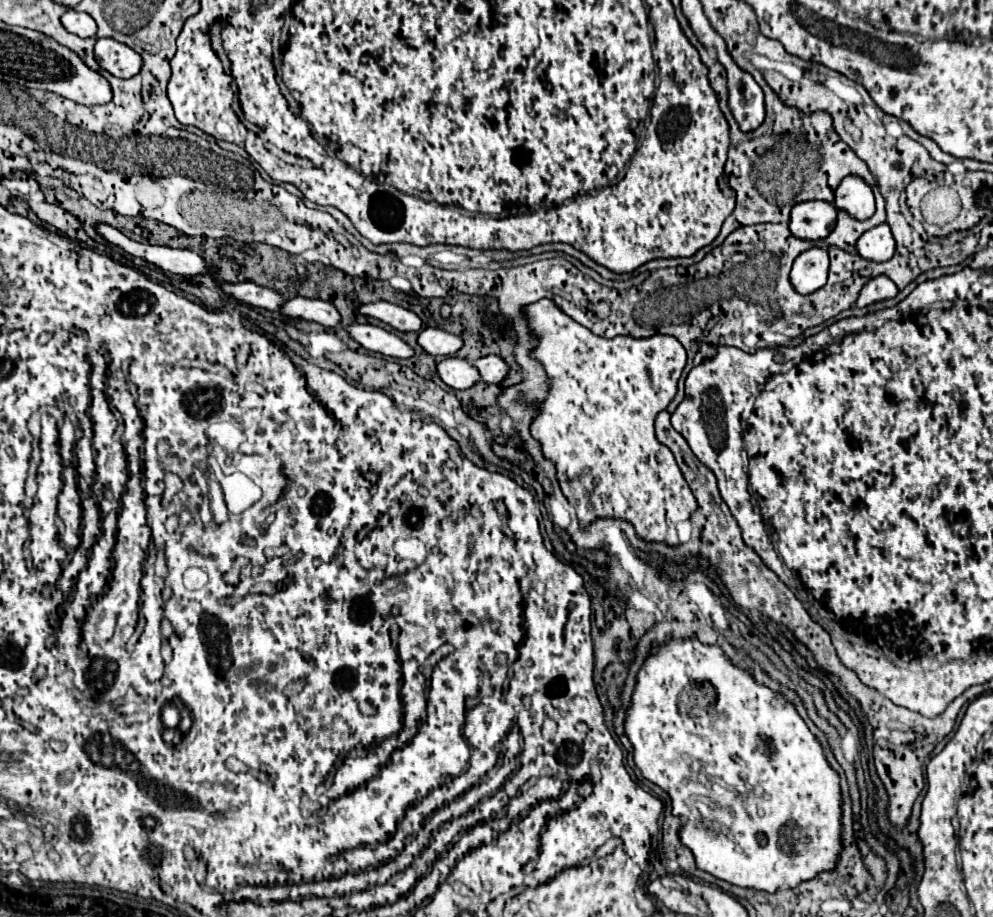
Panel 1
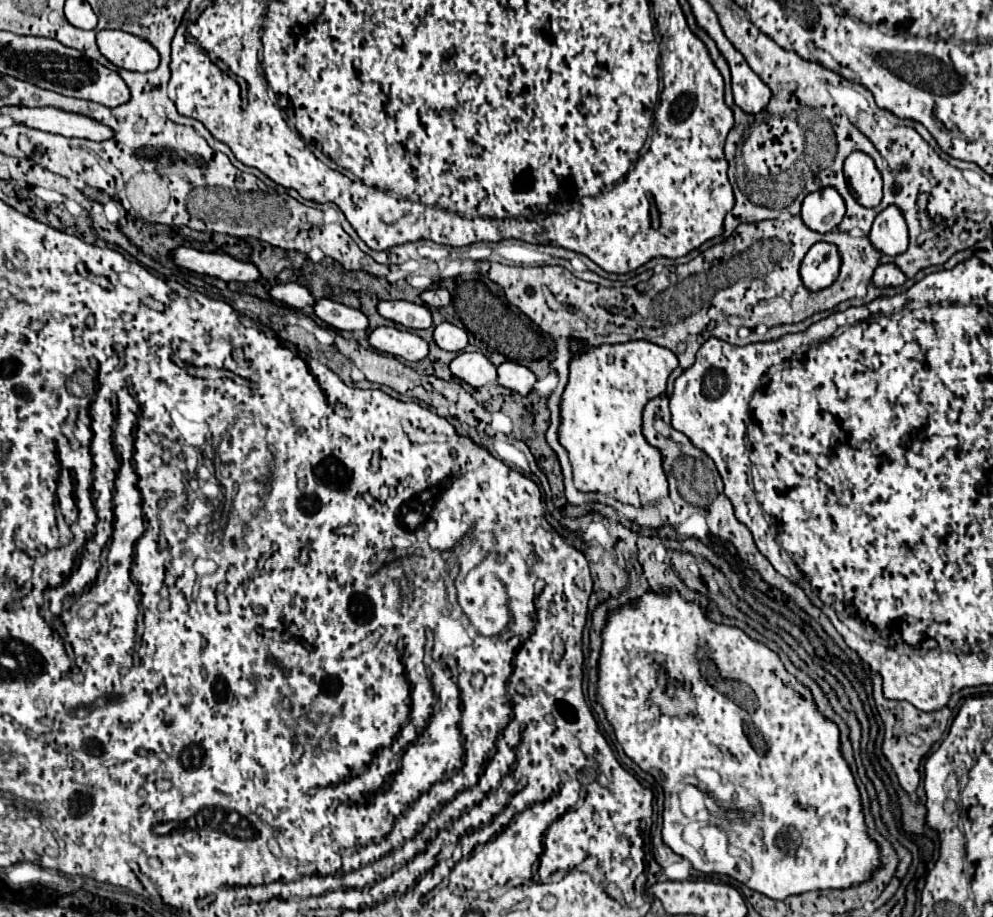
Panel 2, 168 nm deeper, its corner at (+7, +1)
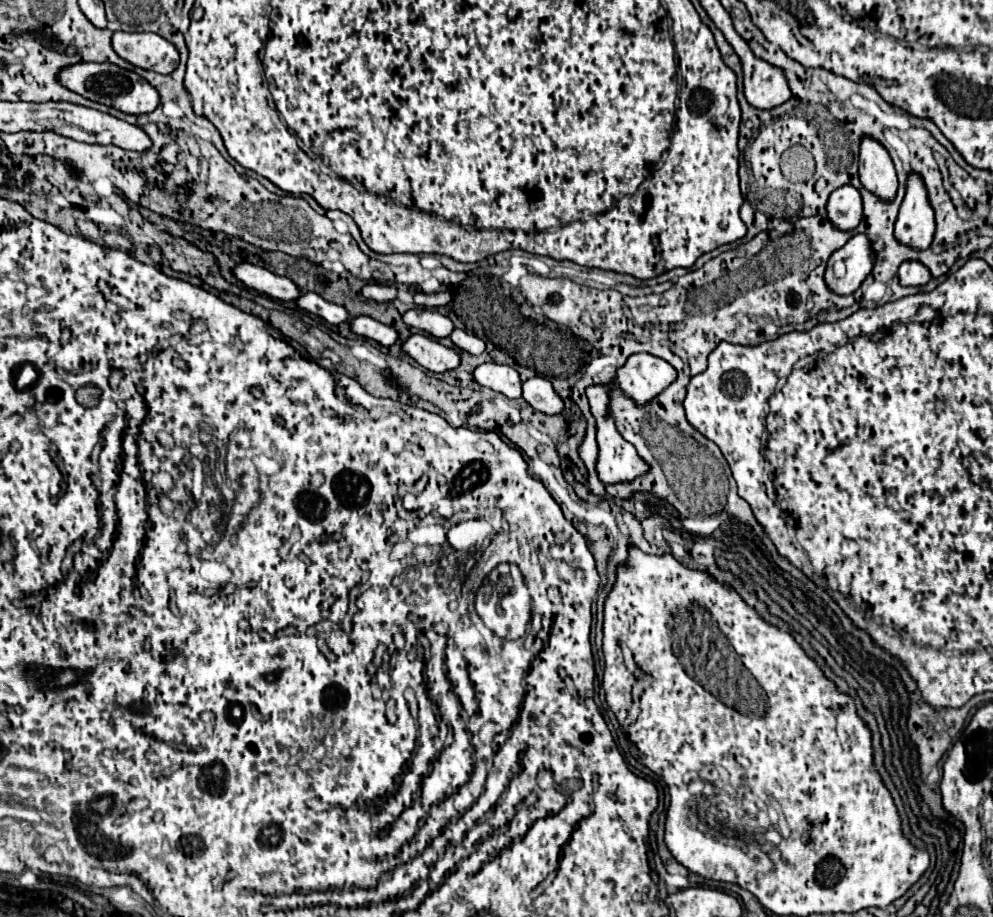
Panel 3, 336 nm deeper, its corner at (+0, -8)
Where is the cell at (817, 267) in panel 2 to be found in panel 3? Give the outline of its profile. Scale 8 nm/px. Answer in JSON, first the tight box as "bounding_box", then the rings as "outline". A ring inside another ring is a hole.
{"bounding_box":[824,234,872,294],"outline":[[[864,234],[852,236],[840,250],[836,250],[826,264],[824,282],[834,294],[852,294],[862,284],[864,276],[872,270],[872,256],[870,256],[870,242]],[[842,264],[844,274],[836,276],[834,266]]]}

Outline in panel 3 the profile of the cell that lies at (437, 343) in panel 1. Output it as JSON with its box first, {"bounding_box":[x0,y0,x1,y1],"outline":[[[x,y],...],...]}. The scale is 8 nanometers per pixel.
{"bounding_box":[450,328,486,356],"outline":[[[458,328],[450,334],[450,340],[454,342],[456,348],[460,348],[460,350],[464,350],[464,352],[470,352],[470,354],[474,354],[474,356],[482,354],[484,348],[486,348],[486,344],[484,344],[478,336],[468,334],[468,332],[464,332],[464,330],[458,330]]]}

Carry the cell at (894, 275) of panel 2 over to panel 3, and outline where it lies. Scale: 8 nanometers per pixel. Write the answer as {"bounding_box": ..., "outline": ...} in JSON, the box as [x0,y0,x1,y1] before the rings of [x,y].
{"bounding_box":[896,262,930,286],"outline":[[[904,262],[898,268],[896,276],[902,286],[924,286],[930,280],[928,268],[924,268],[922,264],[916,264],[916,262]]]}

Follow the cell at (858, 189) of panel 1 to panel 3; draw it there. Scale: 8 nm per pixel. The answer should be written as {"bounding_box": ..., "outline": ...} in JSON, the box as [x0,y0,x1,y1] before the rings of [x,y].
{"bounding_box":[860,138,898,202],"outline":[[[864,138],[860,144],[860,182],[882,202],[896,198],[898,178],[890,154],[876,140]]]}

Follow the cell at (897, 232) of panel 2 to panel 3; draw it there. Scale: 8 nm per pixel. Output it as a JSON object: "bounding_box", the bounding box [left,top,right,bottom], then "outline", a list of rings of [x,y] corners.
{"bounding_box":[894,176,934,250],"outline":[[[910,176],[906,196],[894,224],[894,238],[908,248],[926,250],[932,242],[932,232],[934,216],[932,206],[928,204],[928,194],[924,192],[922,180],[918,176]]]}

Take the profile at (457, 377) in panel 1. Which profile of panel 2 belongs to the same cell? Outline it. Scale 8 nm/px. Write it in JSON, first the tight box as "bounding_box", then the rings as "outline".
{"bounding_box":[449,353,497,387],"outline":[[[459,353],[449,369],[457,379],[473,387],[483,387],[497,379],[497,367],[483,353]]]}

